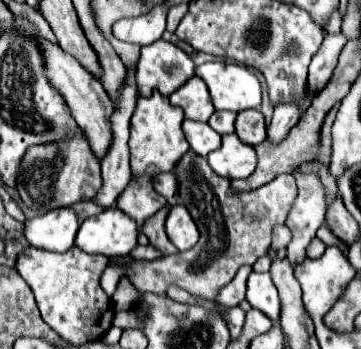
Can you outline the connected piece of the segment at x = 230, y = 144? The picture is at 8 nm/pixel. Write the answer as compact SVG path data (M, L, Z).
M235 134L223 136L223 144L219 150L213 150L209 156L209 166L229 180L247 178L253 174L257 166L257 154L253 146L241 142Z

